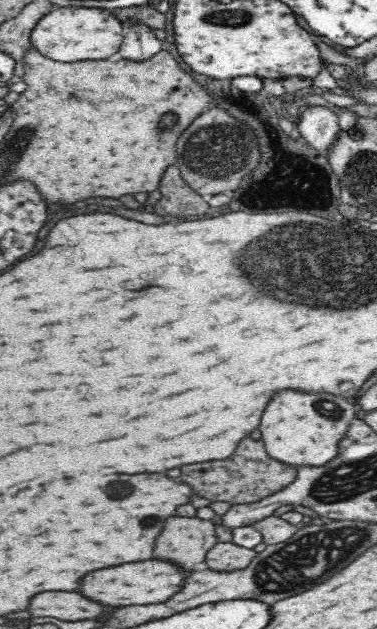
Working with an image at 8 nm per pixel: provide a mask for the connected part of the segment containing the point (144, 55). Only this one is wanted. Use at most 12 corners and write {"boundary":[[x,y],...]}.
{"boundary":[[125,25],[121,59],[145,62],[161,52],[149,26]]}

